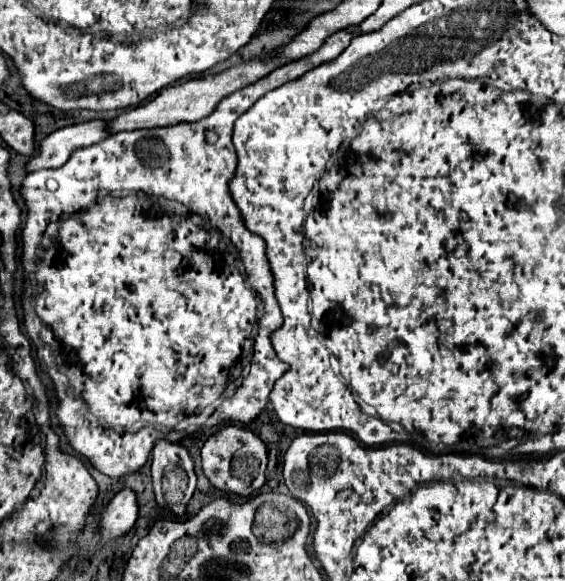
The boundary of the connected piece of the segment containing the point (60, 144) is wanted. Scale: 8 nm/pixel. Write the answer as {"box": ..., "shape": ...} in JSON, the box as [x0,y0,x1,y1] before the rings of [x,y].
{"box":[26,121,106,173],"shape":[[[88,121],[50,133],[40,141],[38,151],[26,163],[26,173],[62,167],[74,149],[104,141],[106,137],[102,137],[102,125],[106,125],[106,121]]]}

